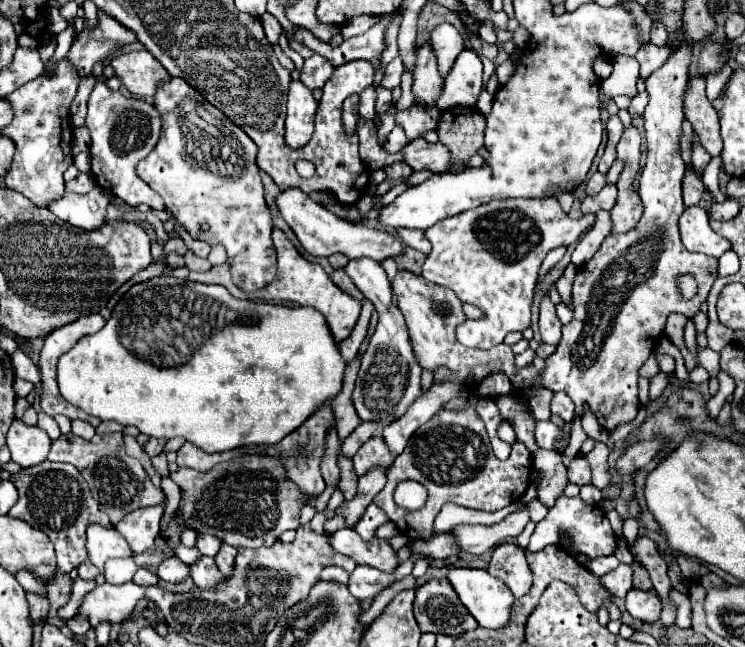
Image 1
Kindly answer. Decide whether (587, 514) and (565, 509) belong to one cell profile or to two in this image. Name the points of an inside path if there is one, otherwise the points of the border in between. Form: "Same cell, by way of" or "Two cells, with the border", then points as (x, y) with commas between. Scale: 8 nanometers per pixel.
Same cell, by way of (575, 521)

